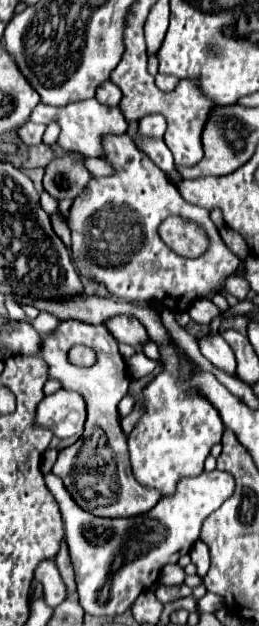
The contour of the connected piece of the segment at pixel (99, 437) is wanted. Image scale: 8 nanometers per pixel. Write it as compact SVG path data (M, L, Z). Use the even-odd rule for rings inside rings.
M61 320L51 334L43 336L41 356L49 366L49 380L61 382L63 390L79 392L87 404L85 432L73 446L67 446L59 452L53 472L63 480L75 502L95 516L127 518L149 512L159 502L161 494L141 488L131 474L127 438L121 432L117 418L117 404L127 394L129 376L125 370L125 360L117 350L117 342L111 338L111 334L107 334L105 326L93 326L79 320ZM75 344L89 346L97 354L97 362L89 368L71 364L67 356L71 346ZM111 472L119 472L119 488L115 486L115 482L111 482Z

